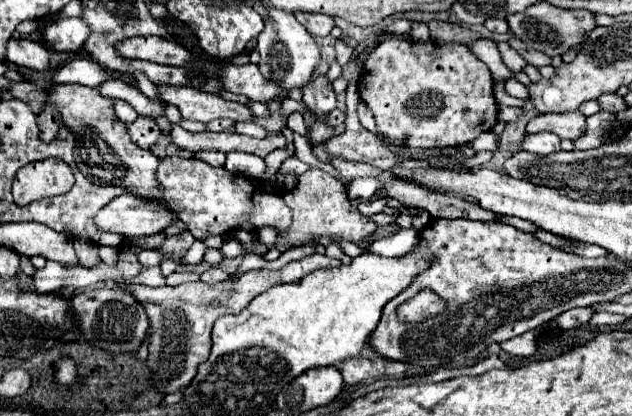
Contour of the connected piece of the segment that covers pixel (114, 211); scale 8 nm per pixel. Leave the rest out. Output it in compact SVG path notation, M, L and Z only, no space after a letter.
M129 193L115 197L107 207L103 207L97 213L95 223L103 231L119 233L125 239L137 239L161 233L173 219L175 215L159 201L145 201Z

